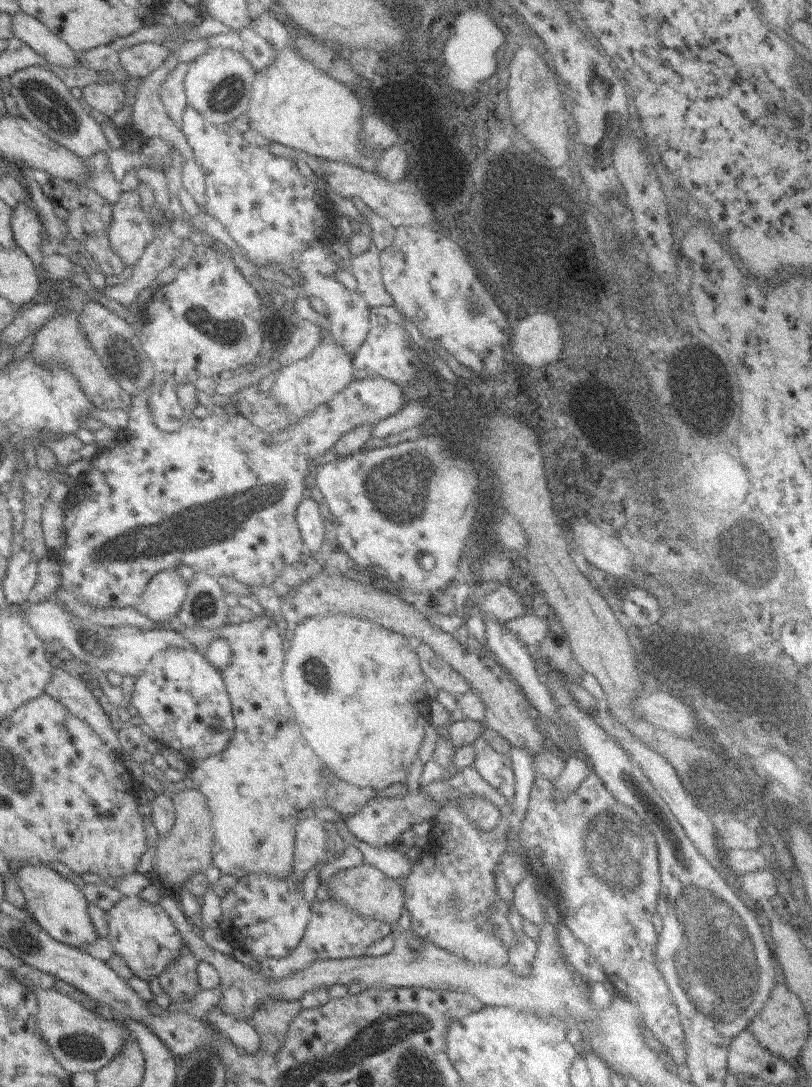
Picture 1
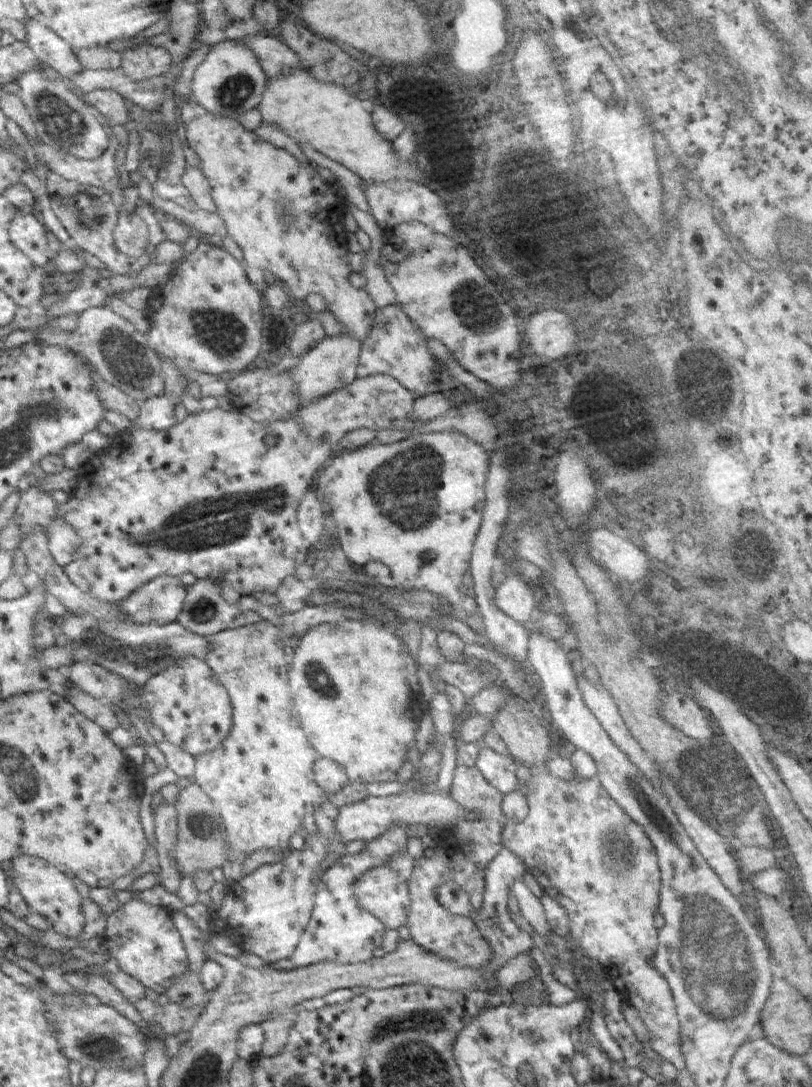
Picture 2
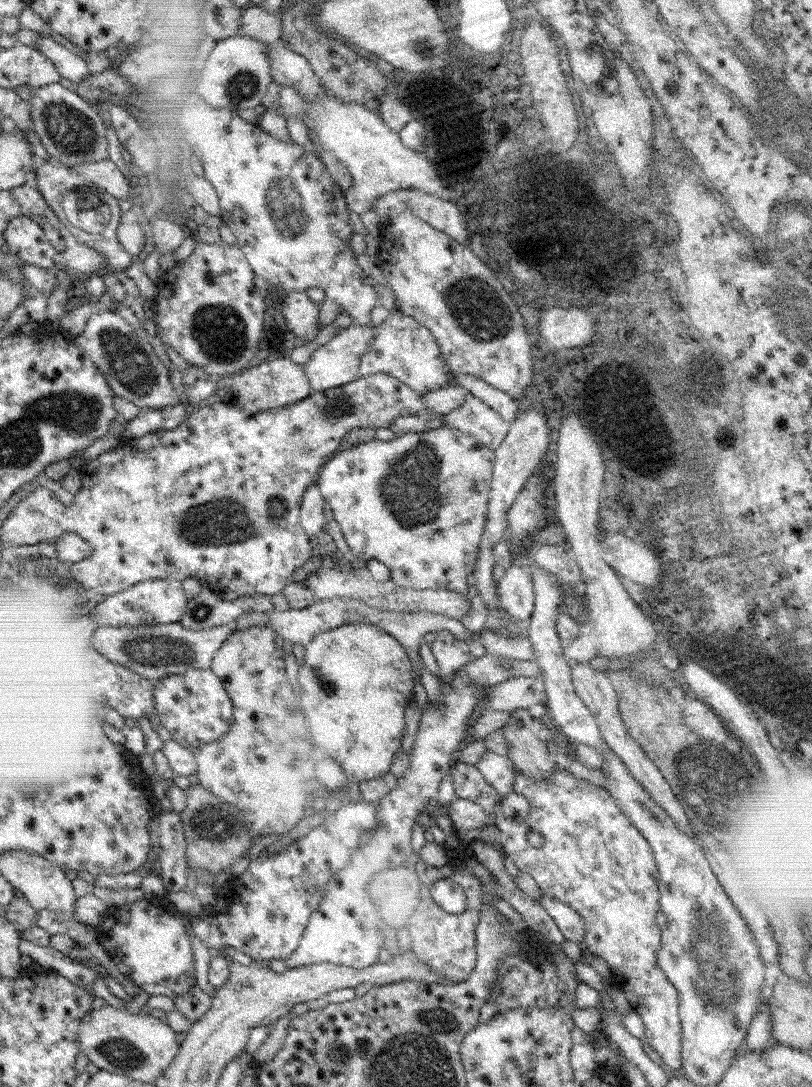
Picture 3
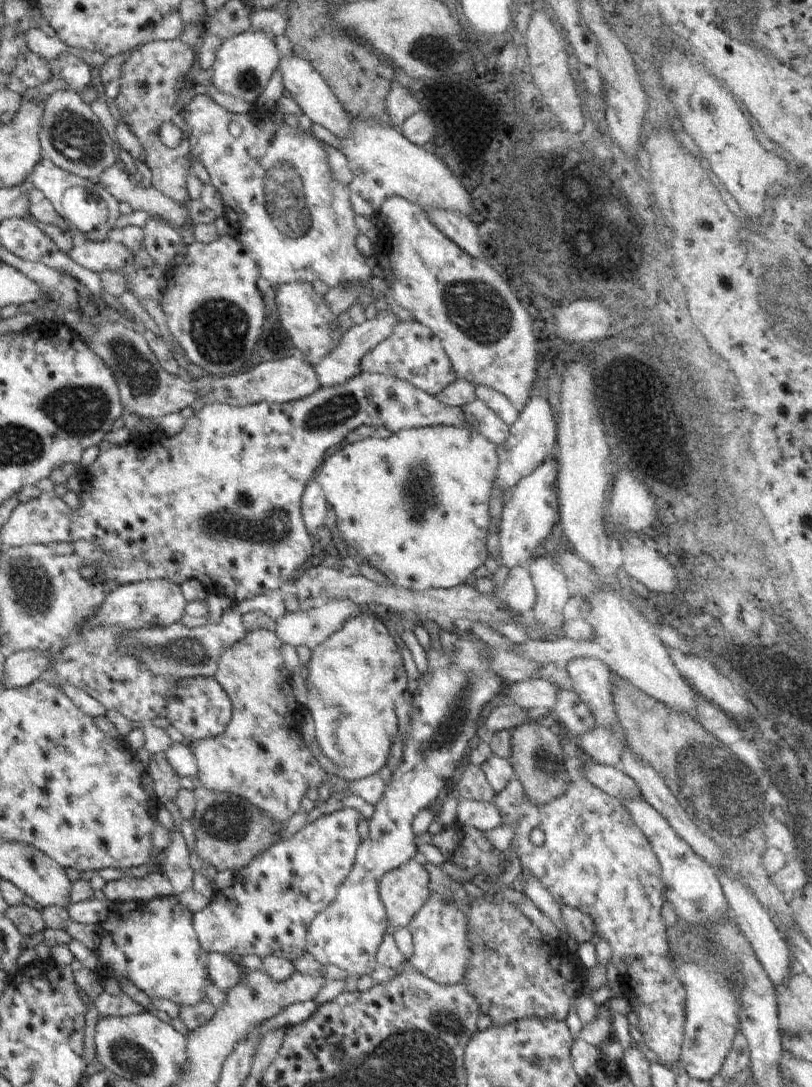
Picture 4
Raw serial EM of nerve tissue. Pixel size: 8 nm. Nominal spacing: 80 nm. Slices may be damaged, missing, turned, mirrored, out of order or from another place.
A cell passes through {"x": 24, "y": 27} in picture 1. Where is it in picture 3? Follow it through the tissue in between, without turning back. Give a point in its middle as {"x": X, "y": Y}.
{"x": 69, "y": 66}

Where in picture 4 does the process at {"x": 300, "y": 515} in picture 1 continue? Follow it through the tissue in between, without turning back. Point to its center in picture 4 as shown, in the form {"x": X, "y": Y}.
{"x": 314, "y": 505}

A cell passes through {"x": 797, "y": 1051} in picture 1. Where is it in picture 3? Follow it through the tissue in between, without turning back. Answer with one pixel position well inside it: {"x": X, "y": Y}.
{"x": 802, "y": 1017}

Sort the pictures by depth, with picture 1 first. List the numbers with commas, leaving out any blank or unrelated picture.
1, 2, 3, 4

